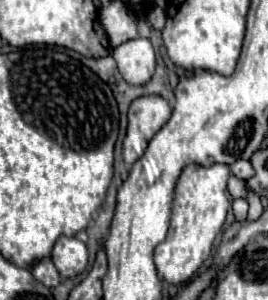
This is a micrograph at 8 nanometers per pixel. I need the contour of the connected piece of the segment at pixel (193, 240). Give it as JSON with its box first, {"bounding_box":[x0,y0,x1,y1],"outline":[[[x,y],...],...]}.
{"bounding_box":[154,164,230,284],"outline":[[[188,164],[174,190],[172,202],[172,216],[170,216],[170,230],[162,244],[154,250],[154,262],[158,274],[170,284],[184,284],[196,276],[198,268],[202,266],[204,258],[210,256],[214,238],[222,230],[226,220],[226,212],[230,208],[230,200],[226,196],[226,182],[230,178],[226,164]]]}

